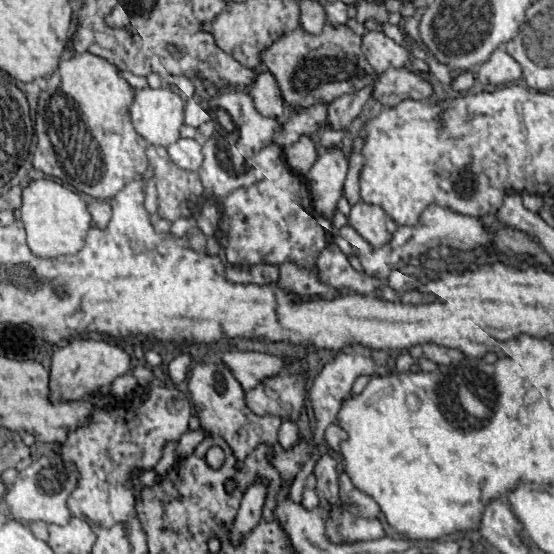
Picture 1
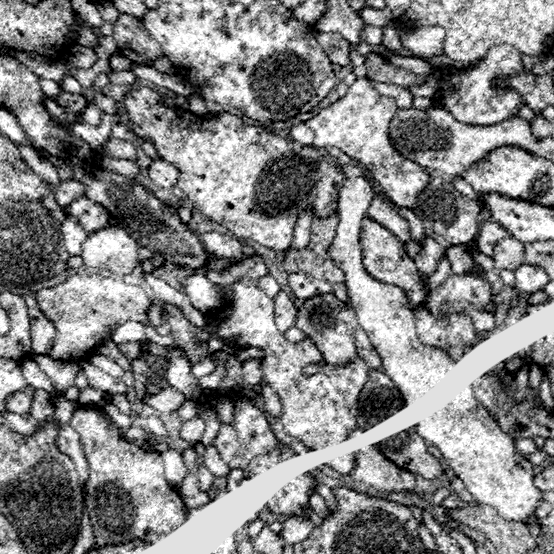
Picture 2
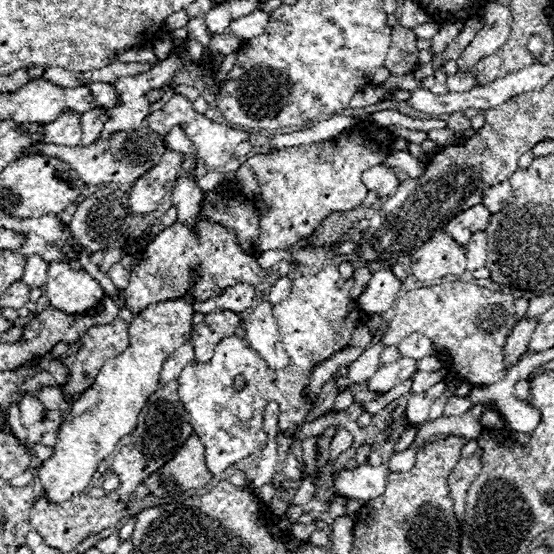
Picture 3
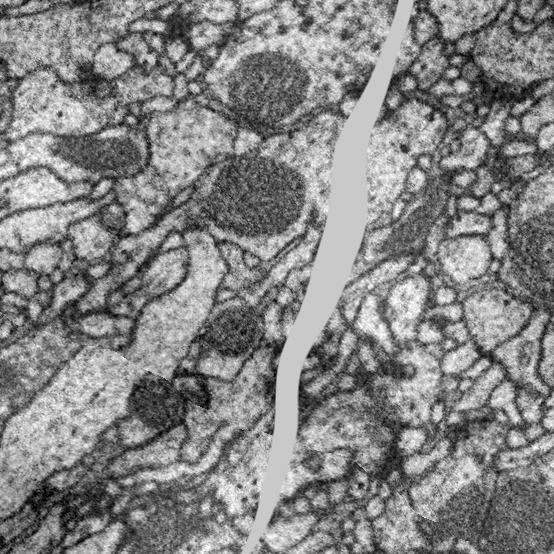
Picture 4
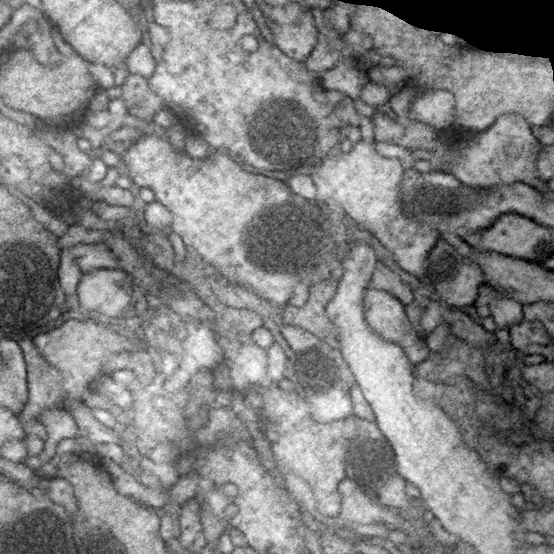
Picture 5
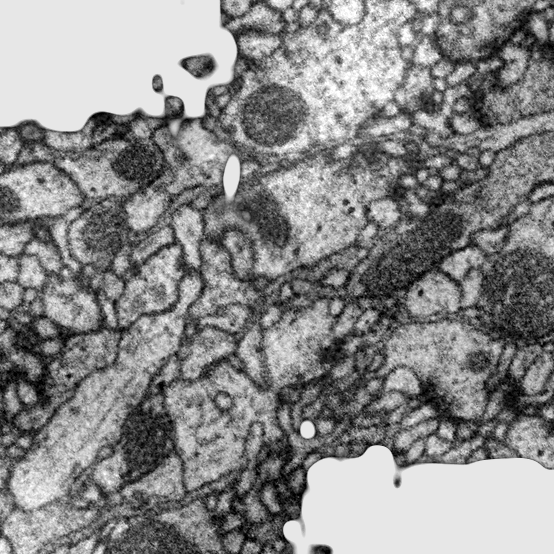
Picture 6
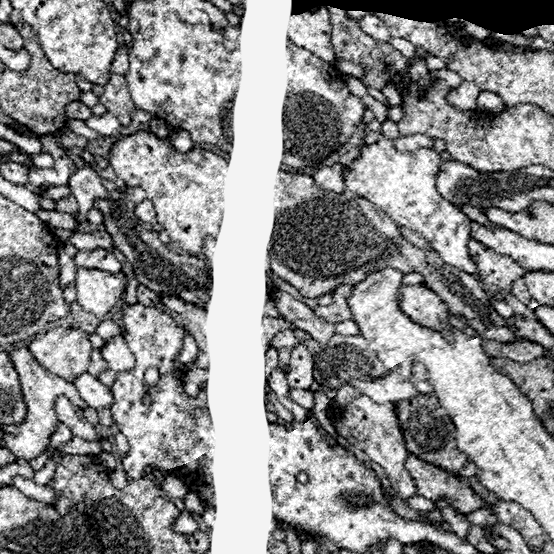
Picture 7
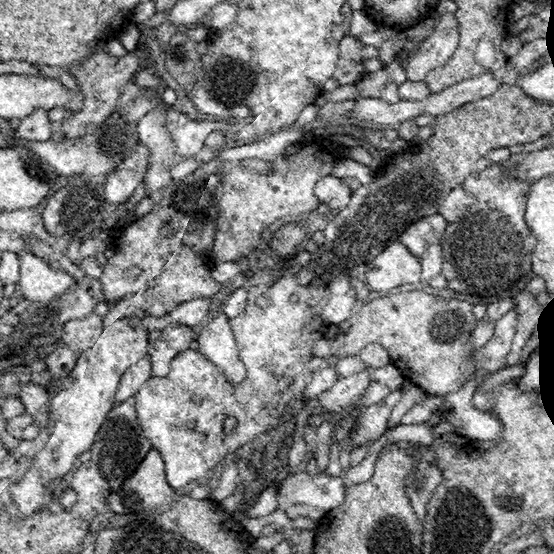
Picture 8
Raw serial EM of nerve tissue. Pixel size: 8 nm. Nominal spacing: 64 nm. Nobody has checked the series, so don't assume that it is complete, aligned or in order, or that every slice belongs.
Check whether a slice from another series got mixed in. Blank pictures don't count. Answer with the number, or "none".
1

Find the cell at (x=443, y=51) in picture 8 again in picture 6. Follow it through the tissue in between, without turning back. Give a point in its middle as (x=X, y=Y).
(x=514, y=58)

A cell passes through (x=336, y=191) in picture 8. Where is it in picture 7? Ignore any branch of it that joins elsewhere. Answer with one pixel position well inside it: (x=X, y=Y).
(x=145, y=211)

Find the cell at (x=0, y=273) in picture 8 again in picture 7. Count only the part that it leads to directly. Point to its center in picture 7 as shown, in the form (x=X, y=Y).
(x=547, y=288)

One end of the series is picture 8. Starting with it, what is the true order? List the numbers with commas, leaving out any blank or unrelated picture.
8, 3, 6, 2, 5, 4, 7

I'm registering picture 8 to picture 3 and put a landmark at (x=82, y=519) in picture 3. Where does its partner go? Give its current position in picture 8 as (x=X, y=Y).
(x=44, y=537)

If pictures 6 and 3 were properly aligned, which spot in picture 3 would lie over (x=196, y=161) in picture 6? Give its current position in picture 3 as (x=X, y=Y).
(x=192, y=143)

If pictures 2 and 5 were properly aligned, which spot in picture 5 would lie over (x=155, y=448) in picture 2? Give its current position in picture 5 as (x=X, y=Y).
(x=151, y=503)

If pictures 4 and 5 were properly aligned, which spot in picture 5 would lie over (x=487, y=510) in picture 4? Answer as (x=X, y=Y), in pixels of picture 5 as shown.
(x=72, y=541)

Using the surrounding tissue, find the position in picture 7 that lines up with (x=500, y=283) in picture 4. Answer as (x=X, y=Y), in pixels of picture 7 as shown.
(x=60, y=319)

